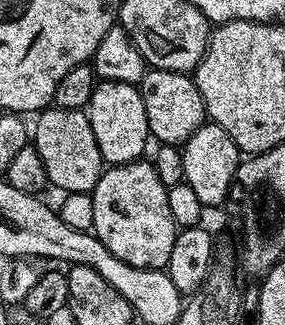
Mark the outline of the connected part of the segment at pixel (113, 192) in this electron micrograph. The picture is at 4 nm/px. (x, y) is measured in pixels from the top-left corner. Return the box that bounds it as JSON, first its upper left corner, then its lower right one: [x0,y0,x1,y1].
[92,159,179,269]

